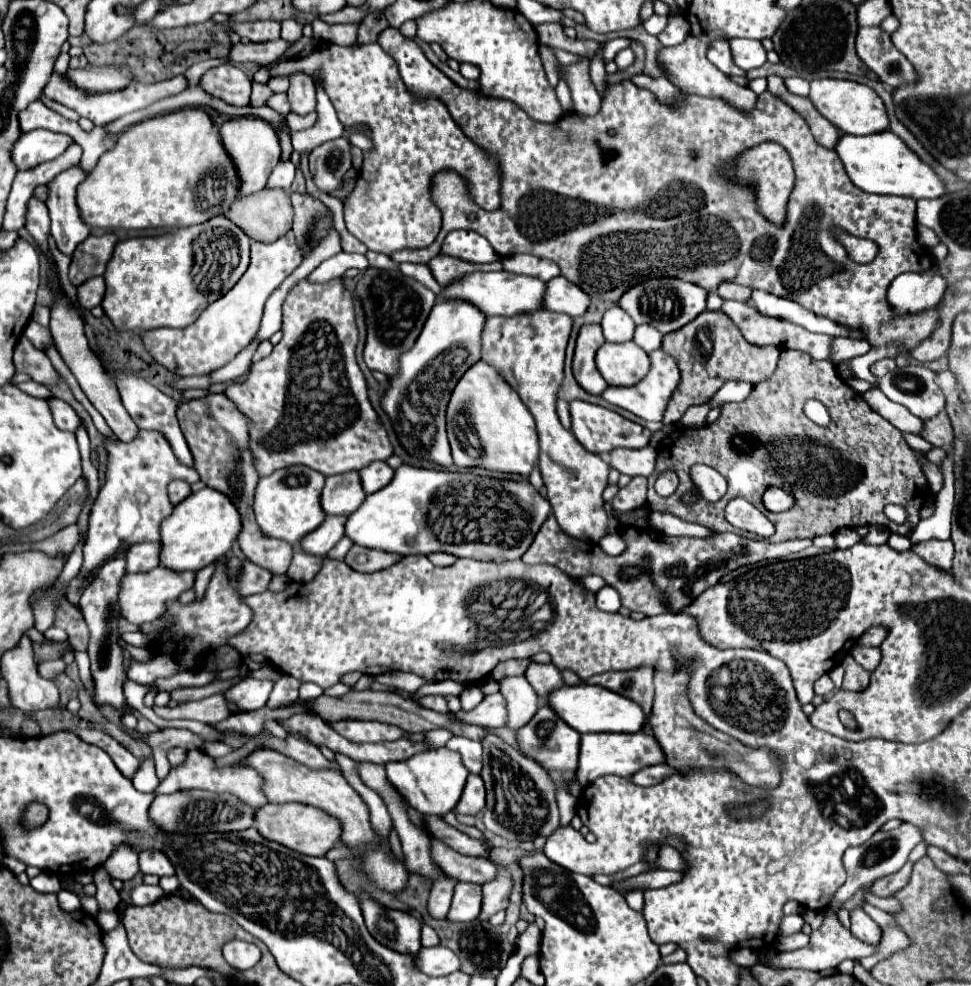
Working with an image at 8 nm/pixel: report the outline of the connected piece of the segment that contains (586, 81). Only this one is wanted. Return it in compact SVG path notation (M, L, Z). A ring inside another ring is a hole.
M582 60L572 66L562 66L560 72L566 72L568 86L572 90L572 102L574 102L574 112L580 112L584 116L598 114L600 110L600 96L590 80L588 74L588 60Z

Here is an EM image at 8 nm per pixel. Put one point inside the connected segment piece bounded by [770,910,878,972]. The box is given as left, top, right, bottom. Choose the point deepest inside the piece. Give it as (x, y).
(832, 944)

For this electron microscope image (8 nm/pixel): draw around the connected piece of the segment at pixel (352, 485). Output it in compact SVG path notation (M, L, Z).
M348 472L342 476L326 476L320 504L326 514L350 516L364 502L364 498L366 494L362 492L358 472Z

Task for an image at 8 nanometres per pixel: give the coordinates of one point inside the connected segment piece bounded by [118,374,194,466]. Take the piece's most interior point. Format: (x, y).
(150, 409)

